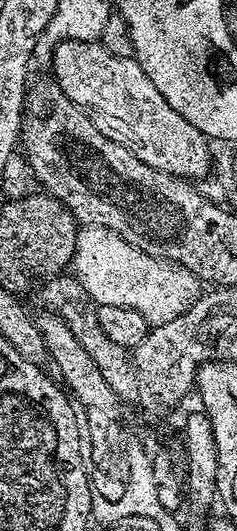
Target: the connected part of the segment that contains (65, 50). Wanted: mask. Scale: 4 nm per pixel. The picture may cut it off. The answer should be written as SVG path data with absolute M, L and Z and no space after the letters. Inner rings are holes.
M63 40L54 54L57 86L75 104L87 109L108 136L124 144L141 162L170 176L205 175L211 168L212 145L208 137L169 106L138 59L128 56L110 52L99 40Z

